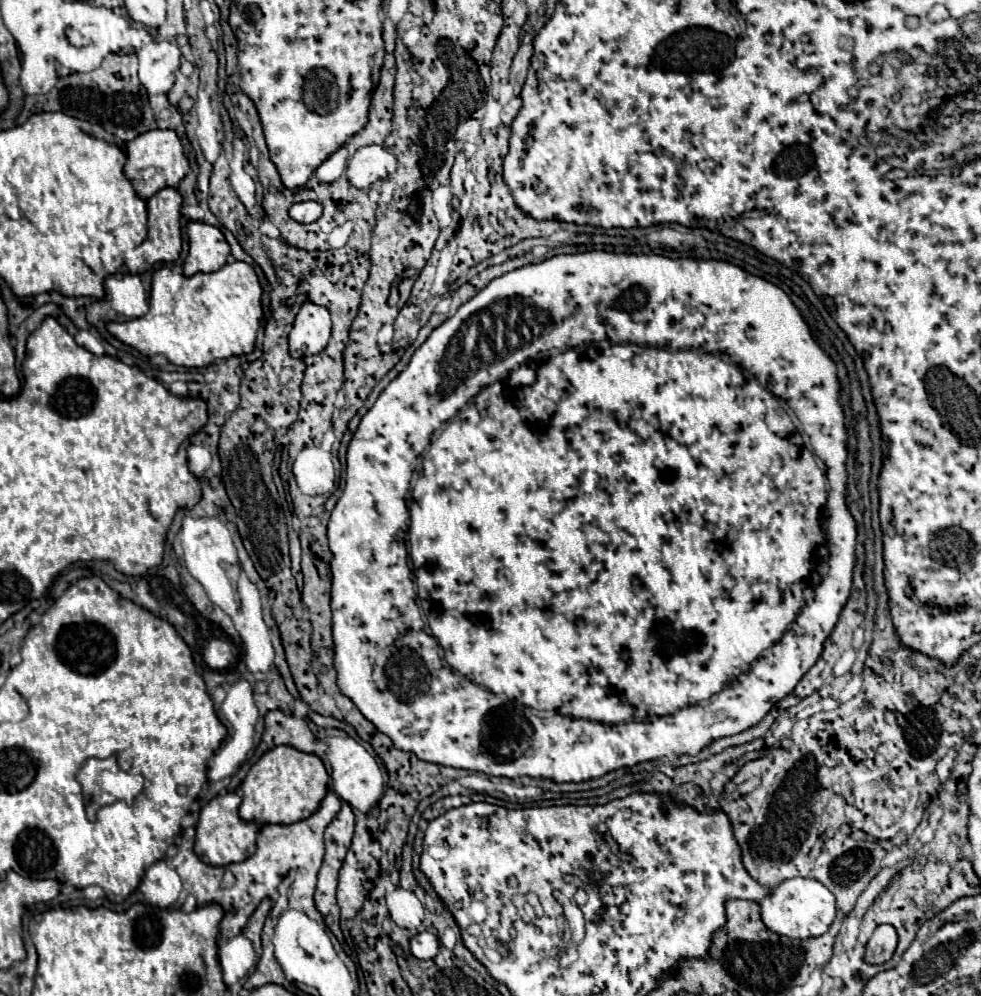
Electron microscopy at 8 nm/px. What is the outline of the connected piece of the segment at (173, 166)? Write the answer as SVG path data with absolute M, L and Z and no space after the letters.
M149 130L145 134L139 134L133 142L127 144L125 176L131 180L133 188L143 200L151 198L161 188L177 186L189 174L189 170L191 170L189 160L183 152L177 132L173 130Z

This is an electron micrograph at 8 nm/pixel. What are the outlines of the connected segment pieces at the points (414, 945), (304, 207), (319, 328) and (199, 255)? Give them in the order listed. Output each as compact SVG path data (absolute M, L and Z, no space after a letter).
M421 932L411 938L411 954L419 960L435 958L439 950L439 936L431 932Z
M297 202L289 208L289 216L295 222L311 224L321 216L321 204L319 202Z
M311 302L303 304L289 334L289 354L293 354L293 358L307 358L309 354L319 354L321 350L325 350L329 336L329 312Z
M189 222L187 234L189 234L189 254L183 264L185 276L197 272L217 272L227 264L231 248L219 228L203 222Z

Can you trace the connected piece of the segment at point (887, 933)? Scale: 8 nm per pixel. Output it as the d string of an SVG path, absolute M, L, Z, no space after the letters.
M889 924L879 926L873 936L869 938L867 946L865 946L865 962L869 964L883 964L887 962L897 946L897 934L895 928Z

